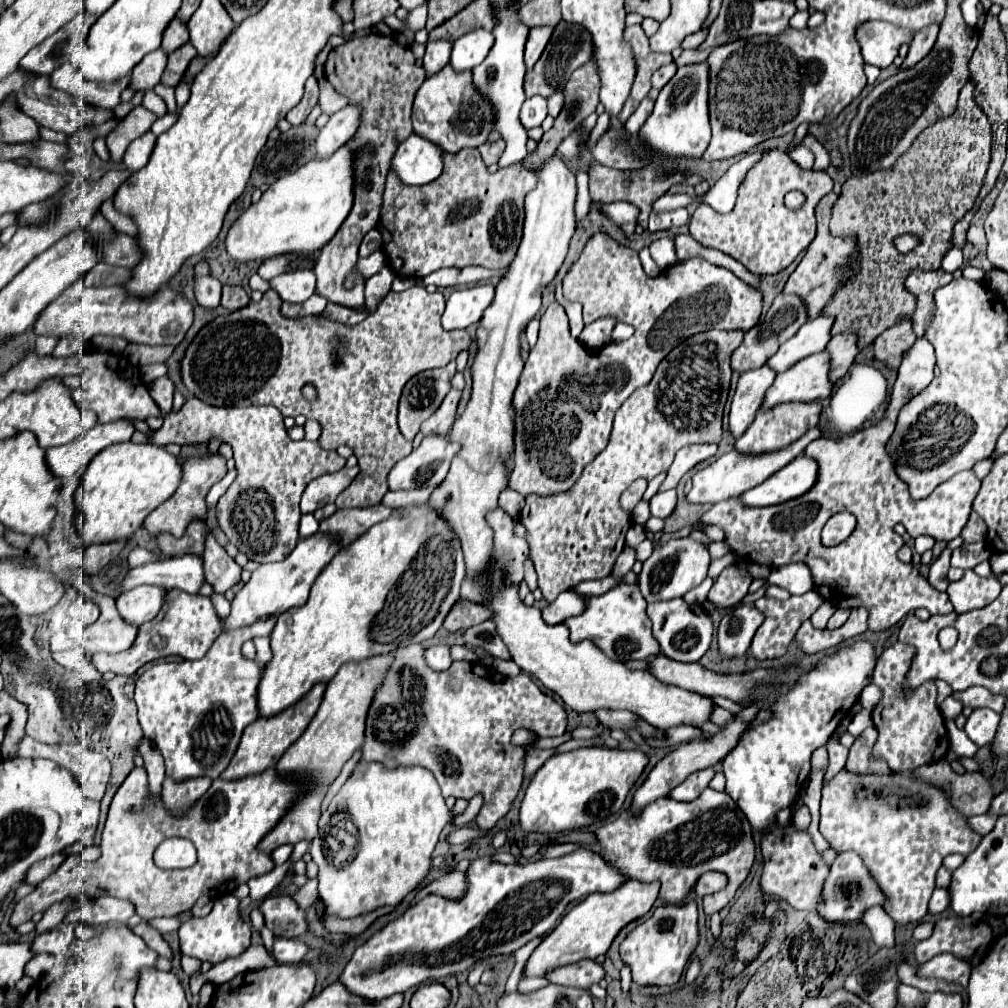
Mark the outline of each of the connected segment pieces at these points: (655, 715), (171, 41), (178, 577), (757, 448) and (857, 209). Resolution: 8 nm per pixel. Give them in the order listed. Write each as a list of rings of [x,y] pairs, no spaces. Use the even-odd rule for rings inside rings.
[[[506,587],[504,591],[496,591],[492,603],[488,605],[488,609],[494,611],[494,621],[498,627],[498,635],[502,637],[502,641],[506,643],[506,647],[512,653],[512,661],[528,675],[534,675],[536,679],[540,679],[540,683],[554,691],[570,709],[574,711],[596,711],[600,707],[606,709],[626,709],[632,711],[636,715],[640,715],[644,721],[648,721],[650,725],[658,727],[658,729],[668,729],[668,727],[676,727],[680,723],[690,725],[690,723],[702,723],[708,721],[708,715],[712,711],[712,703],[708,697],[698,695],[694,691],[686,691],[682,687],[676,685],[666,685],[662,681],[658,681],[652,673],[648,671],[630,671],[622,661],[614,661],[608,659],[596,645],[592,645],[590,641],[582,641],[582,643],[570,643],[568,635],[568,627],[564,623],[560,625],[546,625],[540,609],[536,607],[526,607],[520,599],[518,599],[518,587]]]
[[[172,19],[172,23],[166,27],[164,37],[162,37],[162,49],[166,53],[176,51],[178,47],[182,47],[184,43],[188,43],[188,25],[182,19]]]
[[[184,555],[180,559],[146,563],[142,567],[130,569],[128,575],[122,579],[122,583],[118,583],[118,587],[126,591],[144,583],[152,583],[168,589],[176,587],[188,593],[198,593],[198,589],[204,583],[202,559],[196,555]]]
[[[792,401],[792,403],[780,403],[768,411],[758,411],[752,425],[736,441],[736,451],[752,453],[752,455],[766,453],[766,451],[778,451],[794,443],[796,439],[800,439],[808,429],[816,427],[820,421],[820,413],[822,413],[822,405],[818,401],[810,401],[810,403]]]
[[[970,81],[958,99],[958,107],[954,115],[948,119],[936,121],[932,127],[926,127],[912,143],[912,147],[896,159],[892,169],[880,169],[876,173],[868,173],[862,177],[852,177],[844,183],[842,195],[834,205],[830,233],[832,235],[856,235],[860,247],[858,271],[844,283],[844,287],[832,297],[826,315],[832,315],[834,327],[832,335],[852,331],[858,335],[858,347],[868,347],[884,329],[892,327],[900,315],[912,315],[916,307],[916,299],[904,289],[904,279],[914,269],[938,269],[944,255],[952,249],[952,231],[954,223],[960,221],[968,209],[974,207],[974,201],[984,183],[984,175],[990,163],[990,147],[992,147],[992,127],[986,113],[974,101],[974,83]],[[914,233],[920,235],[920,245],[908,253],[900,255],[892,241],[896,235]]]

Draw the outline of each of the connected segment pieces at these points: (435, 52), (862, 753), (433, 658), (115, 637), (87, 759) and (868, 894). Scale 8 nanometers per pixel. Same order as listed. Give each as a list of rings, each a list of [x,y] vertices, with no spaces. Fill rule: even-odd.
[[[436,39],[426,43],[426,55],[424,55],[424,71],[426,75],[438,73],[448,61],[452,53],[452,41],[450,39]]]
[[[869,727],[856,737],[854,745],[850,747],[850,755],[846,761],[846,769],[852,773],[886,773],[890,771],[882,759],[872,759],[872,747],[876,743],[878,732],[875,727]]]
[[[434,645],[430,649],[426,649],[426,663],[430,669],[434,671],[444,671],[452,665],[452,657],[450,657],[450,647],[448,645]]]
[[[90,593],[90,599],[98,603],[100,617],[96,623],[84,629],[82,647],[88,653],[100,653],[100,651],[120,653],[128,649],[138,635],[138,627],[132,623],[126,623],[120,617],[120,613],[116,611],[114,599],[98,595],[98,593]]]
[[[26,735],[18,743],[18,757],[52,759],[54,763],[70,771],[80,785],[92,785],[98,799],[102,799],[104,795],[110,763],[104,755],[94,753],[82,745],[46,745]]]
[[[848,851],[848,853],[840,853],[832,867],[830,867],[830,875],[824,881],[822,887],[822,899],[818,903],[818,915],[834,925],[852,925],[856,921],[862,921],[862,915],[866,909],[880,905],[884,907],[886,899],[884,893],[880,891],[880,887],[876,887],[876,881],[872,879],[872,875],[868,875],[868,869],[864,867],[860,855]]]

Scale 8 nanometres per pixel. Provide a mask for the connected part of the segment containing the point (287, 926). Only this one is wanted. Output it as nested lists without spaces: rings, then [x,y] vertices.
[[[272,895],[260,903],[266,927],[284,939],[296,939],[308,927],[308,919],[320,919],[324,905],[316,901],[308,911],[298,909],[290,895]]]

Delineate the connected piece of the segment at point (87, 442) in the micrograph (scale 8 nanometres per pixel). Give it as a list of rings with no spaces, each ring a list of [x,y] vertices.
[[[128,419],[96,425],[72,443],[48,449],[46,463],[54,475],[72,477],[78,471],[84,471],[96,453],[100,453],[108,445],[128,441],[134,431],[134,423]]]

